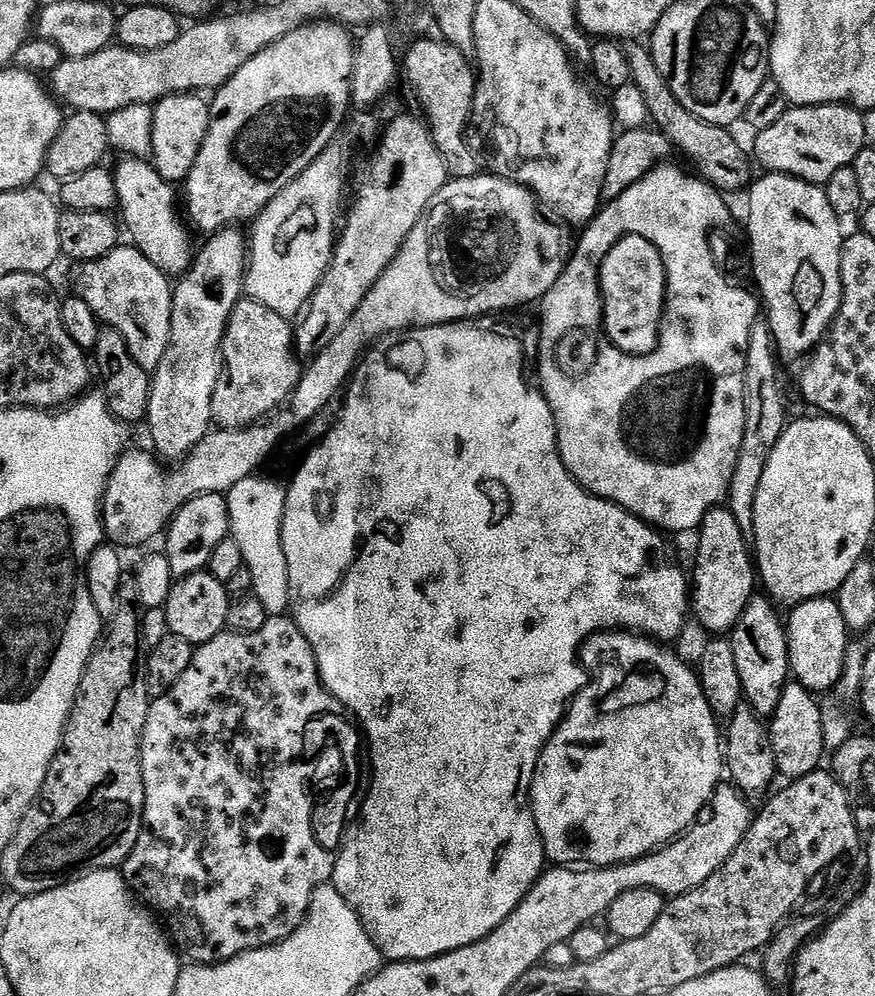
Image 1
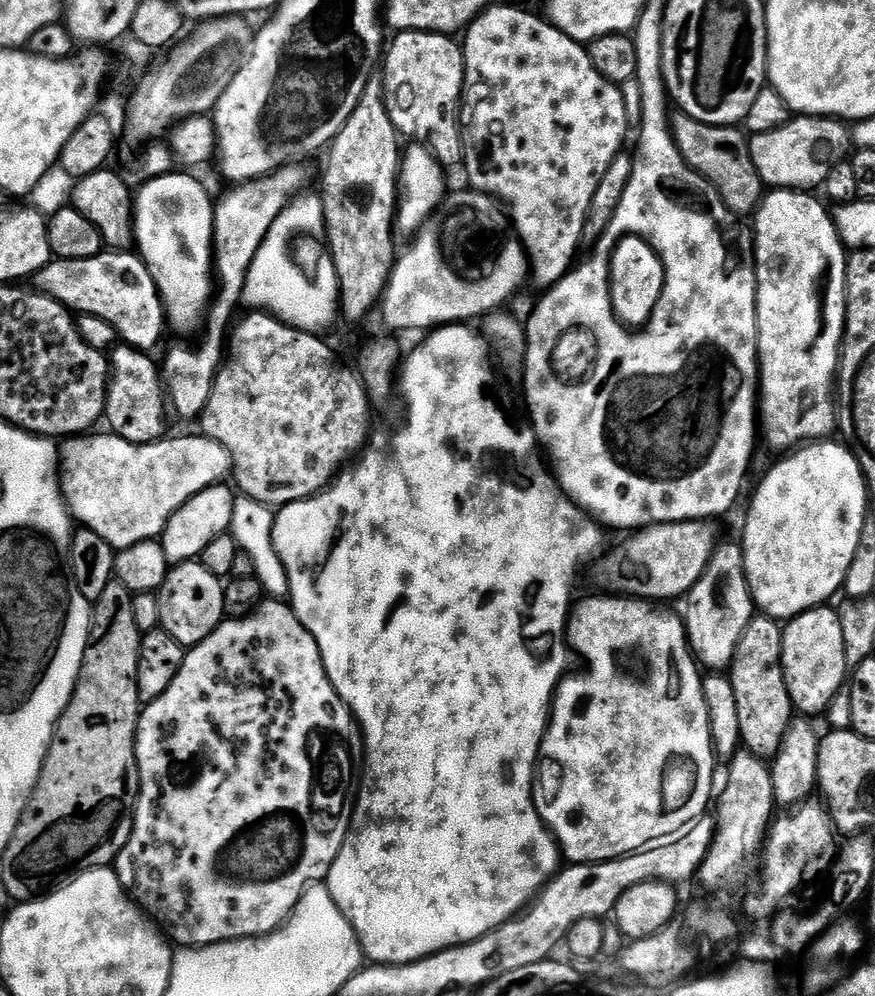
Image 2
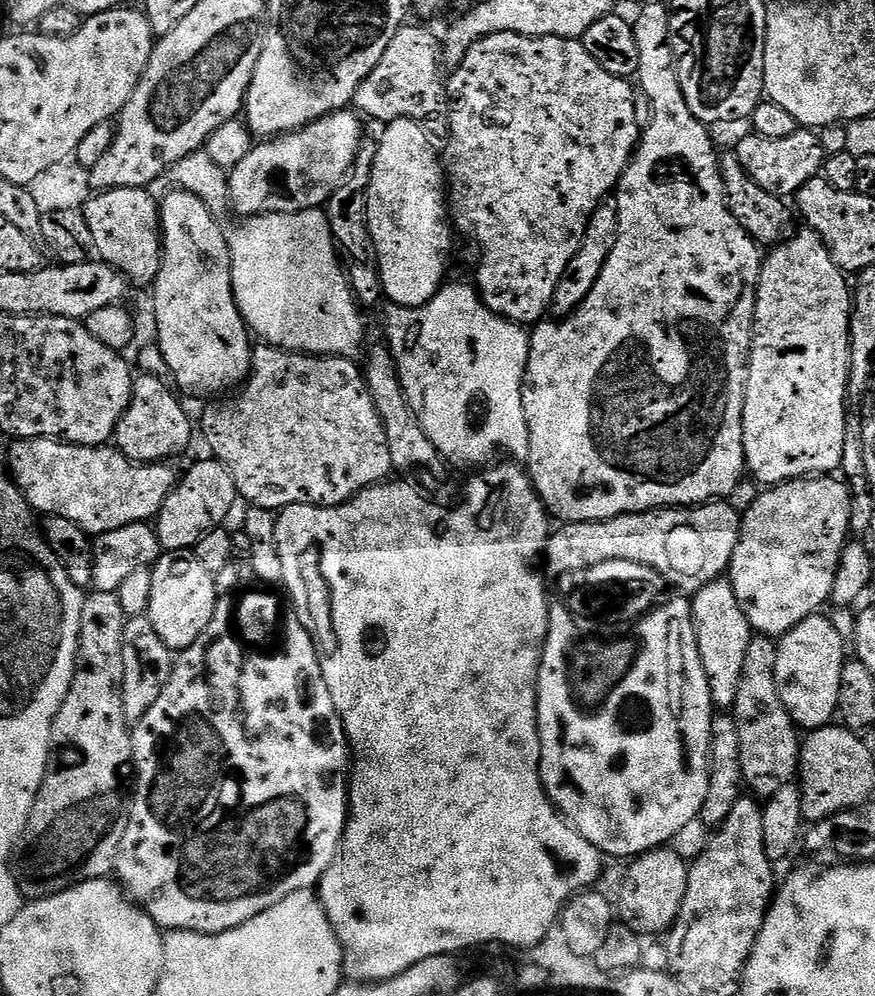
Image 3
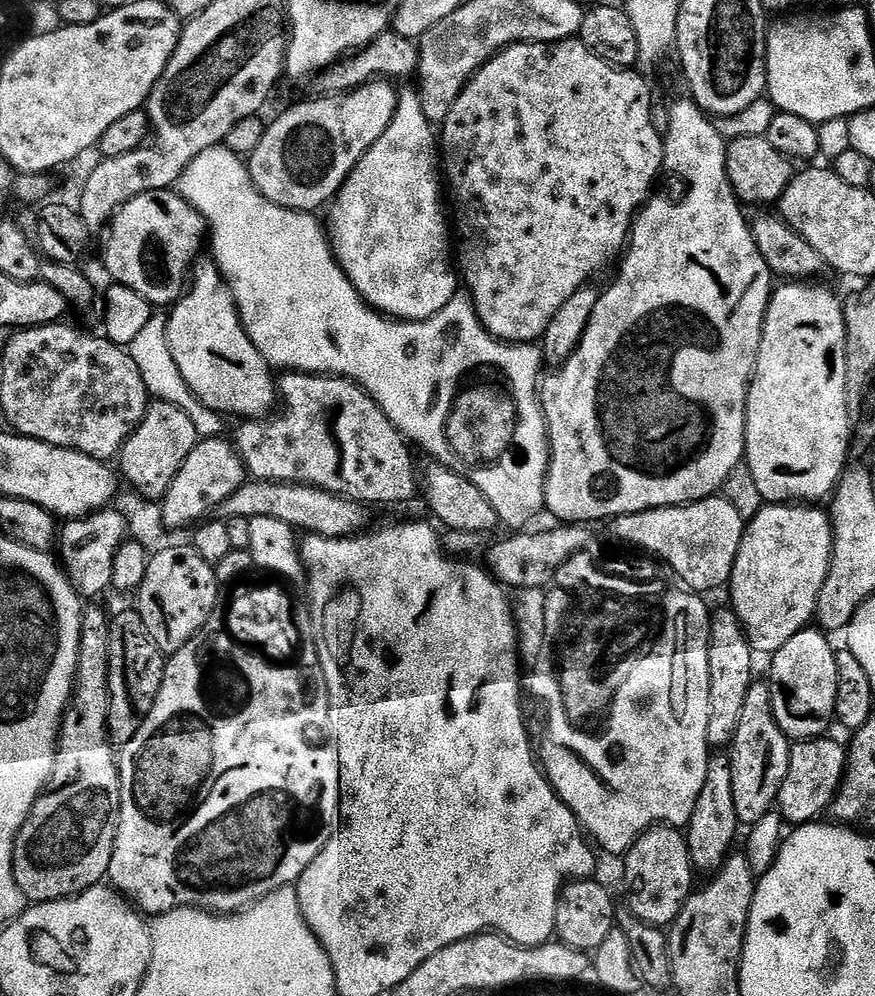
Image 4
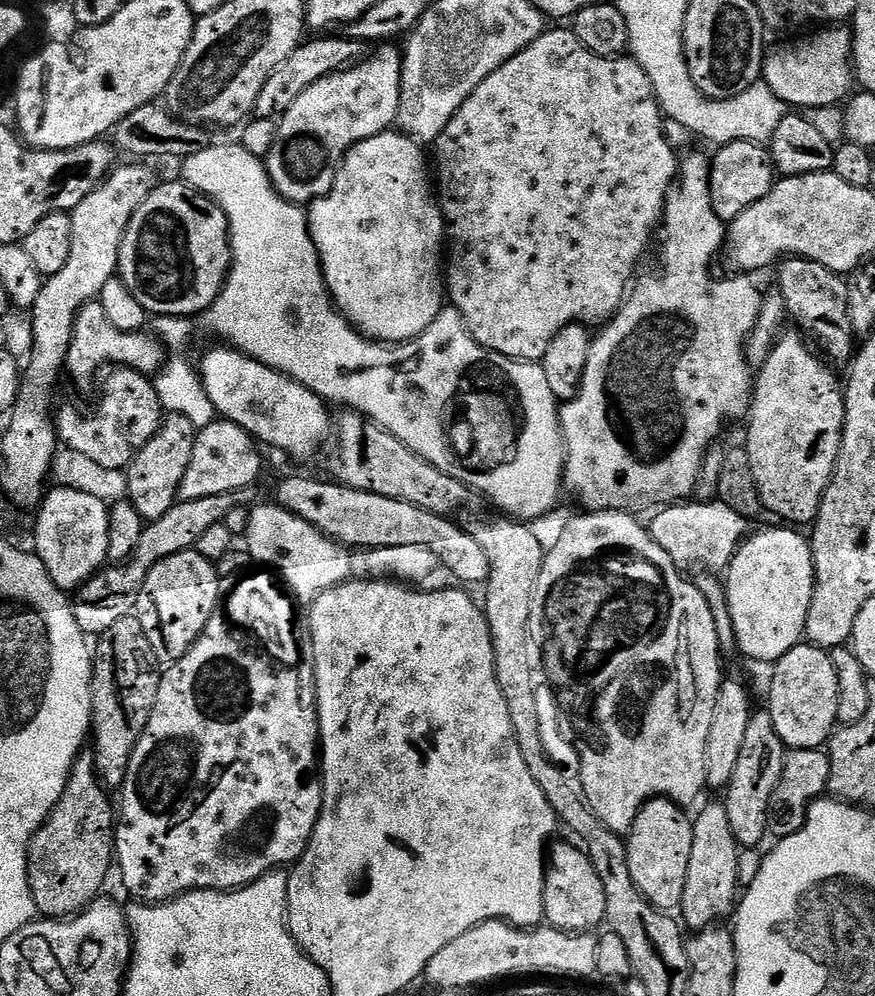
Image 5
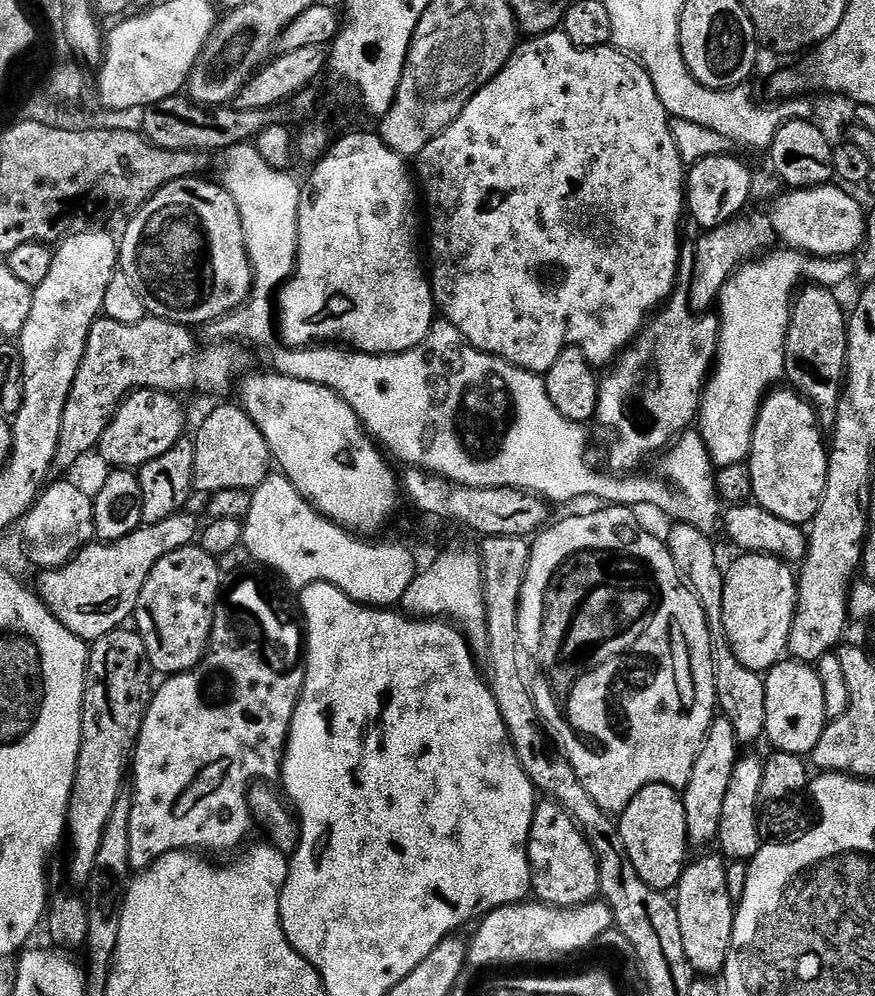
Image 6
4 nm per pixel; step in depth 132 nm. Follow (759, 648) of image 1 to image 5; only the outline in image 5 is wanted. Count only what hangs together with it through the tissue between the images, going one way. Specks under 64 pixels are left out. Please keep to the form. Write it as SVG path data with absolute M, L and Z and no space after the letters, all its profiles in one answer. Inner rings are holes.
M767 710L753 711L750 726L746 726L746 738L742 742L742 750L738 754L738 766L734 766L734 774L726 789L726 795L728 795L726 807L730 818L730 830L741 849L755 849L763 842L764 836L769 835L768 818L772 806L772 795L778 786L778 778L782 778L782 762L786 751L786 745L774 730L775 721L775 716L772 716Z

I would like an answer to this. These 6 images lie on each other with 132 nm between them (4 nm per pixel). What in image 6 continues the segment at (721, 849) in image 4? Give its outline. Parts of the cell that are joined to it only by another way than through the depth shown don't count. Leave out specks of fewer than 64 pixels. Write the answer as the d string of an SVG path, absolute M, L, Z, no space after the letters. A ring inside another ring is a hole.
M700 856L685 867L680 883L674 889L674 903L682 926L682 938L686 956L692 963L693 973L712 976L723 973L729 963L732 950L732 935L736 922L737 905L732 902L734 888L727 884L729 865L725 857Z

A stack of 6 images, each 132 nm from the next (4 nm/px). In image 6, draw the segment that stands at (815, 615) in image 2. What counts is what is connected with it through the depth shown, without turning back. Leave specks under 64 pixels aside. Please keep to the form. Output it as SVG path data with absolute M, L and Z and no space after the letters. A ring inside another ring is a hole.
M785 658L775 668L768 669L764 676L764 685L769 705L774 706L774 714L769 715L764 727L766 740L773 744L771 747L777 752L789 752L795 756L807 757L816 749L824 729L830 723L826 714L826 694L822 694L822 678L819 671L811 663Z

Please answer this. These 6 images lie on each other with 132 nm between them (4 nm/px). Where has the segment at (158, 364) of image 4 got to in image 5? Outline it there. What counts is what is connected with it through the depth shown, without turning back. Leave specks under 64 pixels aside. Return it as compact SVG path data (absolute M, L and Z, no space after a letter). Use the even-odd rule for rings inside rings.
M157 316L151 321L150 328L157 339L165 345L168 357L154 380L161 407L167 413L186 417L198 430L212 424L218 416L216 408L205 392L195 365L191 365L185 359L192 336L198 330L197 321L193 317Z

